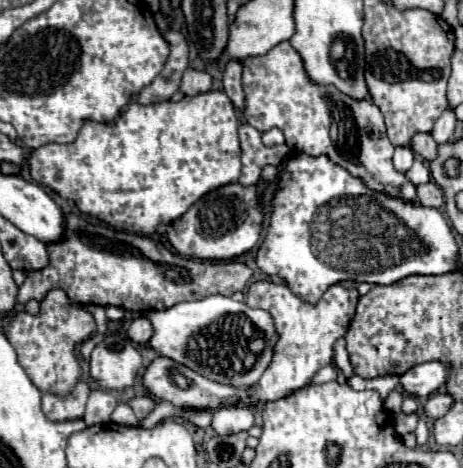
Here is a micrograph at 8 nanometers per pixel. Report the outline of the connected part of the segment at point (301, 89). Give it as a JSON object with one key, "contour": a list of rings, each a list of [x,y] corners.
{"contour":[[[289,41],[275,45],[275,49],[265,55],[247,57],[243,61],[243,89],[247,99],[243,117],[257,131],[265,133],[269,127],[279,127],[293,153],[307,153],[311,157],[323,153],[335,165],[359,177],[367,189],[405,203],[415,203],[415,185],[393,169],[391,157],[395,147],[387,139],[379,107],[369,99],[351,101],[351,97],[339,93],[333,85],[311,85],[303,61]]]}

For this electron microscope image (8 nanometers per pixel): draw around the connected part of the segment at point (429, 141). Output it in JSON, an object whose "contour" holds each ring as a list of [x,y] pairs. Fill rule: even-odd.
{"contour":[[[417,133],[413,137],[413,143],[411,143],[411,149],[421,155],[425,161],[433,161],[437,159],[437,143],[433,141],[433,137],[429,133]]]}

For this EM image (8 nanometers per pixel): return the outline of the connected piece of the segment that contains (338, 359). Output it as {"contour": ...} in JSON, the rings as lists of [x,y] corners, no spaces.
{"contour":[[[339,339],[339,341],[335,343],[335,363],[341,367],[341,371],[343,371],[343,375],[345,375],[347,379],[353,377],[353,367],[351,367],[346,342],[343,341],[343,339]]]}

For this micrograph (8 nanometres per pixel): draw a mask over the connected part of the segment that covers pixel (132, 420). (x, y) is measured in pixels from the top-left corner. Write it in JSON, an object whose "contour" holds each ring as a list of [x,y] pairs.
{"contour":[[[125,403],[117,405],[117,409],[115,409],[113,415],[111,415],[111,421],[117,423],[117,425],[139,425],[137,417],[133,415],[133,411],[131,411]]]}

